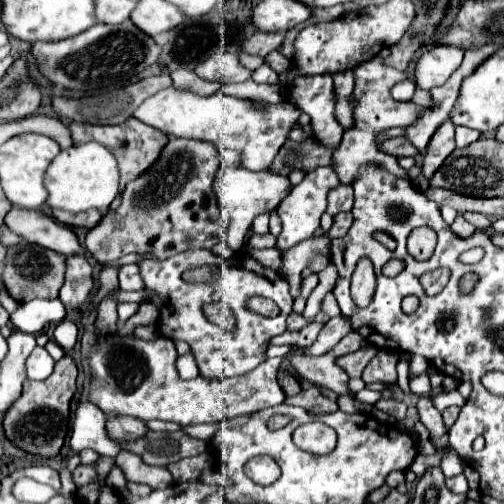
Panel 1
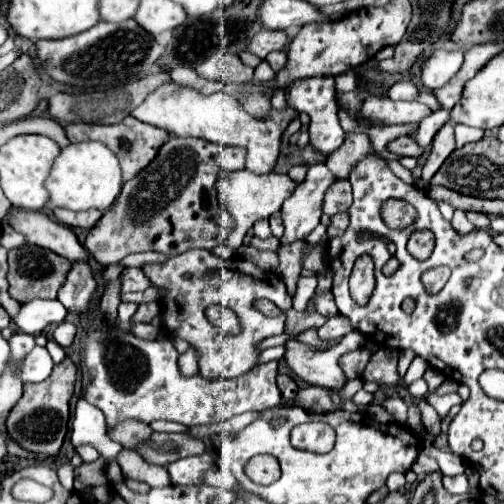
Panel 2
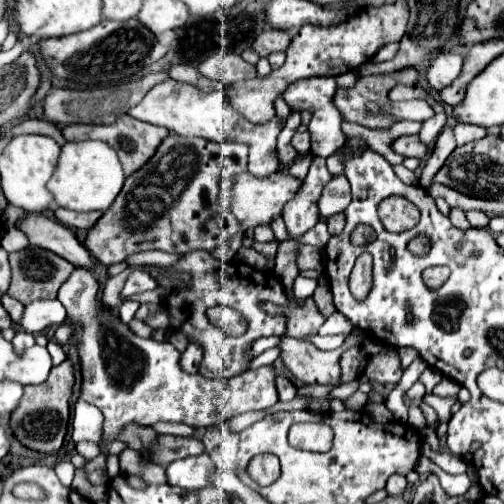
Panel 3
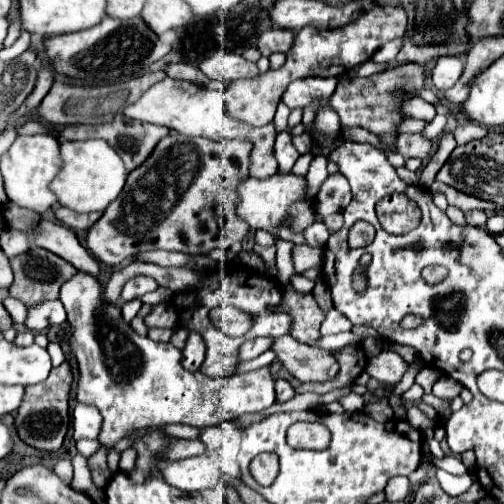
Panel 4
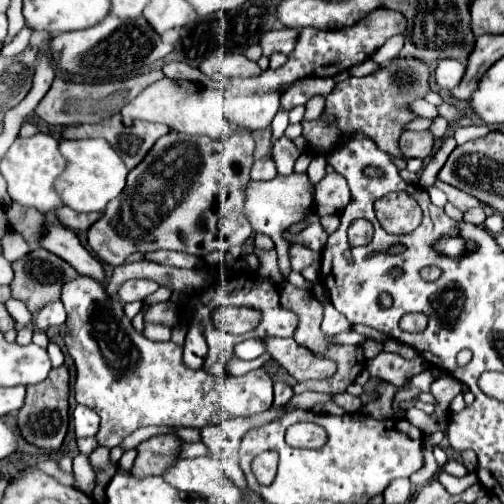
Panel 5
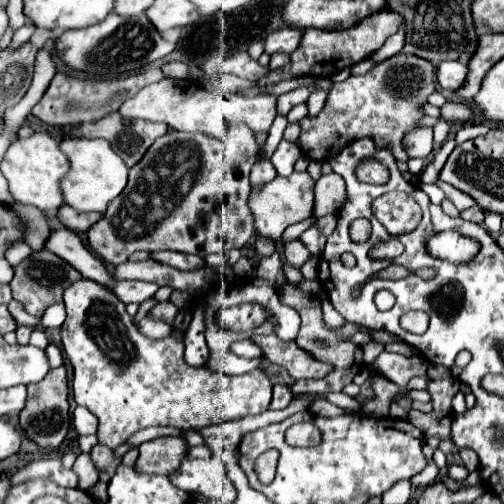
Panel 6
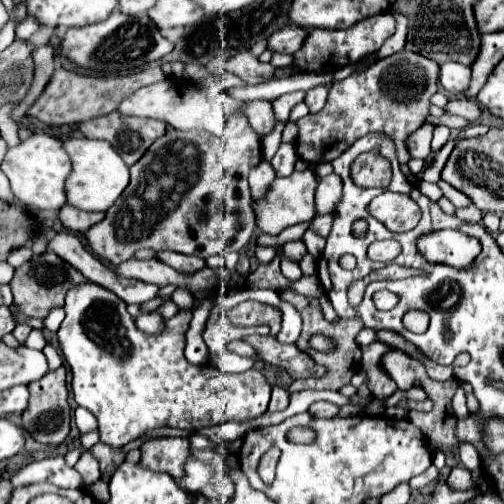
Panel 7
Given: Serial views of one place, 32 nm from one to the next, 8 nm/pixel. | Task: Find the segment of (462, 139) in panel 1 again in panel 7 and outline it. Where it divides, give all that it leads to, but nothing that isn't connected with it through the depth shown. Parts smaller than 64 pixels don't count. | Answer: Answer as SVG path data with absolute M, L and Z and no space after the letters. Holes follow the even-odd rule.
M472 124L471 126L466 126L464 130L460 130L458 132L458 140L462 140L462 138L474 138L474 136L481 136L488 132L488 126L484 124Z

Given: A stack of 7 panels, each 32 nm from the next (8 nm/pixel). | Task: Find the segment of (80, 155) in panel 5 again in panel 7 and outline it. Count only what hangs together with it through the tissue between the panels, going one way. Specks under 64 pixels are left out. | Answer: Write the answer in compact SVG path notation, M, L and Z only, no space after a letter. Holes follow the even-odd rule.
M68 138L64 140L64 150L72 160L72 172L66 180L66 202L84 212L106 212L128 186L130 176L124 160L104 140Z

